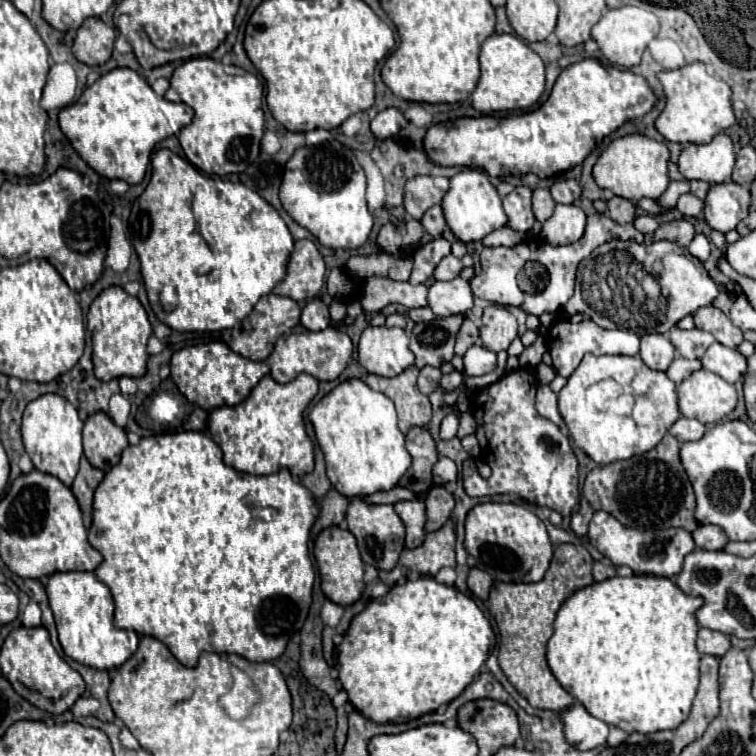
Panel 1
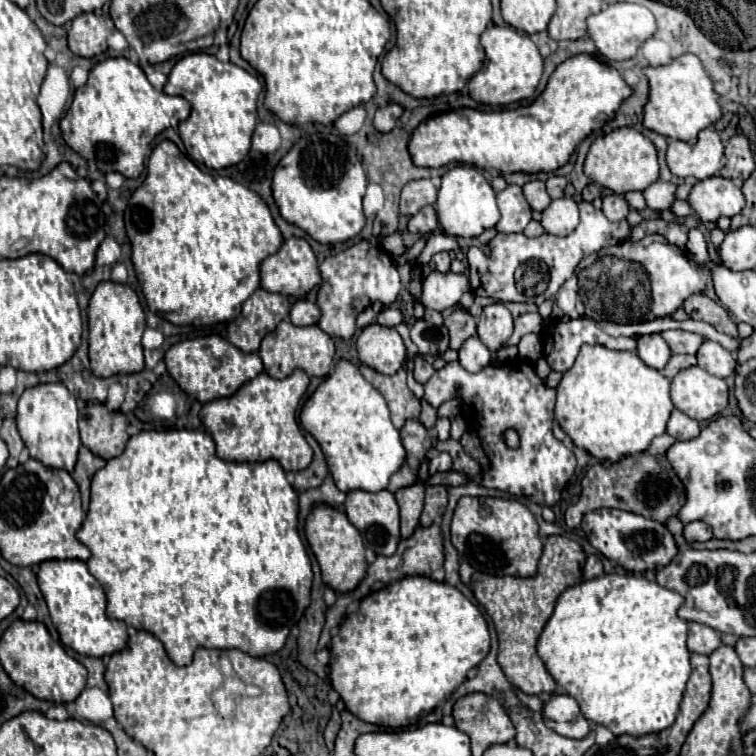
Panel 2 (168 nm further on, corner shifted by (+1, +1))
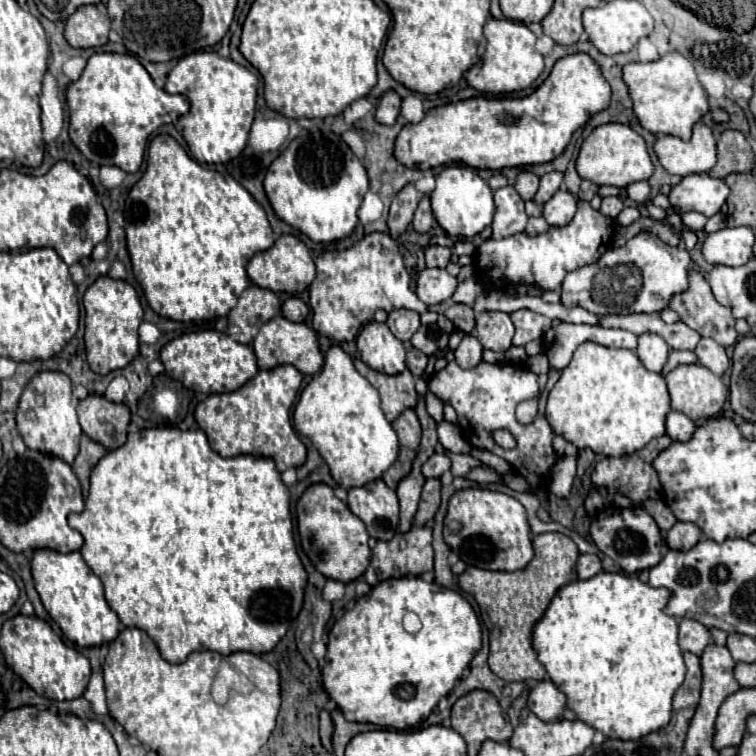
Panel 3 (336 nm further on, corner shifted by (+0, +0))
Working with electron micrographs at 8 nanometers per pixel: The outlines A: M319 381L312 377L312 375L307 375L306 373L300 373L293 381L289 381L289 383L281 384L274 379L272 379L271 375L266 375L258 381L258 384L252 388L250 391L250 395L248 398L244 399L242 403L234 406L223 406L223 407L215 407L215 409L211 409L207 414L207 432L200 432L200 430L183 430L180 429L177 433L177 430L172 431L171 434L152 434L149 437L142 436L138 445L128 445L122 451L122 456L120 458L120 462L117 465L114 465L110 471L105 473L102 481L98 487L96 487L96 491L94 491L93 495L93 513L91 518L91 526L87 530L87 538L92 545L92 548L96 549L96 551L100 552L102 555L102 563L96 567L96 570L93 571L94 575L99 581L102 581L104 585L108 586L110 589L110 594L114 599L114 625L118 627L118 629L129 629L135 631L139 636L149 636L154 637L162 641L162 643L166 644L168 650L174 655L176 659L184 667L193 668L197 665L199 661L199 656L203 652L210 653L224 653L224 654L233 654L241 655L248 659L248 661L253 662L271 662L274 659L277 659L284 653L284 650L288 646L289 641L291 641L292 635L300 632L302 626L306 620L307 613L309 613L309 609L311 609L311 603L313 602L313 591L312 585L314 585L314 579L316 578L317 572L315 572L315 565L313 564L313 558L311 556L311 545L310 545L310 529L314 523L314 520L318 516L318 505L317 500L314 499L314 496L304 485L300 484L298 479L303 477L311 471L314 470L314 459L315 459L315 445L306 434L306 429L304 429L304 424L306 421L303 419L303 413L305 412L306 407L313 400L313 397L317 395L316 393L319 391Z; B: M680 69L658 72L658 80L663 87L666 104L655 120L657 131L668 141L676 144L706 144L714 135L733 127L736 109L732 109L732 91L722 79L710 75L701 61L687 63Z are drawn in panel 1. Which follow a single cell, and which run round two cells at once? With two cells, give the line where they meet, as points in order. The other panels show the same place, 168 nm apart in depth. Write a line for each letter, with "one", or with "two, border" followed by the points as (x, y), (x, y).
A: two, border (206, 432), (221, 450), (225, 464), (249, 474), (269, 474), (285, 468), (297, 479)
B: one

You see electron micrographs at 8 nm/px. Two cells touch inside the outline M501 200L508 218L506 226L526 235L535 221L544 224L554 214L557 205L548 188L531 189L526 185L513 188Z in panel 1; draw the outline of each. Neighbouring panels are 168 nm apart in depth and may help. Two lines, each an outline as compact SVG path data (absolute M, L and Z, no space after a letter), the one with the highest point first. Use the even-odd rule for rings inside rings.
M522 185L513 188L512 192L501 198L504 212L508 218L506 226L526 235L537 221L532 210L532 191L533 189L530 187Z
M548 188L533 189L531 202L535 219L542 224L554 214L557 205L552 199L552 194Z

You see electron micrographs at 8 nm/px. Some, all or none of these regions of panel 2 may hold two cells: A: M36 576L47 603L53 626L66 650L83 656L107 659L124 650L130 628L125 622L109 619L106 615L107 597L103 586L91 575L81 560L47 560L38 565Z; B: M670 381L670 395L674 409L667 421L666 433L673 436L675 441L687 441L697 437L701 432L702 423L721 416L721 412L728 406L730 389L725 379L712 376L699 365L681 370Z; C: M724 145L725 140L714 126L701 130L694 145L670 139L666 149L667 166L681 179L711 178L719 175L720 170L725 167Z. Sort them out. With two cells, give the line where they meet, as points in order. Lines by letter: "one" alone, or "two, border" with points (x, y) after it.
A: one
B: two, border (674, 409), (680, 409), (701, 423)
C: one

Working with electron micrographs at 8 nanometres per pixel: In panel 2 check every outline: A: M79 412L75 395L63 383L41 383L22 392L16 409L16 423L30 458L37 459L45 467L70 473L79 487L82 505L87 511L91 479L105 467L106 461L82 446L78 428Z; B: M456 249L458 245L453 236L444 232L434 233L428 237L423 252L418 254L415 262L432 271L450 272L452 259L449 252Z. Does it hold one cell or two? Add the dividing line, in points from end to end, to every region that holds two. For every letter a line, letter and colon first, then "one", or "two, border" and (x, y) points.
A: two, border (81, 444), (77, 459), (72, 473)
B: two, border (448, 253), (445, 250), (435, 253), (430, 259), (428, 266)

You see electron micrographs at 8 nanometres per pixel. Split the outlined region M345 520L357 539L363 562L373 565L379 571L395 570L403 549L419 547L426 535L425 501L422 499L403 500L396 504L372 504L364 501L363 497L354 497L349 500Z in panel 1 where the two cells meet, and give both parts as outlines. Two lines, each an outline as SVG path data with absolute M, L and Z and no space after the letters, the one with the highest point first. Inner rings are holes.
M354 497L349 500L345 520L357 539L363 562L379 571L395 570L400 554L405 549L405 525L395 510L395 504L372 504L364 501L363 497Z
M398 501L395 510L405 525L405 548L415 549L419 547L426 535L425 501Z

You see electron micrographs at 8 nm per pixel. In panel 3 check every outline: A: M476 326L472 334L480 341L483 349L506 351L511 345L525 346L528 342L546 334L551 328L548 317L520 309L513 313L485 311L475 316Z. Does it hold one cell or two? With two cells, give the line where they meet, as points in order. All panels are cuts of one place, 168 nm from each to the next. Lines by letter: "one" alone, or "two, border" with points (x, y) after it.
A: two, border (509, 314), (514, 327), (513, 344)

